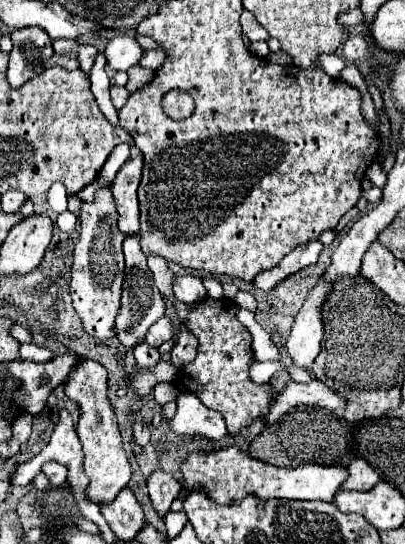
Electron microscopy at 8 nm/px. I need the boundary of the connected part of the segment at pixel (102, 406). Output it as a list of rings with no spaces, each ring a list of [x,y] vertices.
[[[82,358],[82,362],[66,380],[66,396],[76,400],[82,410],[76,432],[82,442],[84,472],[90,480],[90,484],[86,486],[86,498],[90,498],[90,502],[100,506],[110,504],[118,496],[118,492],[124,490],[126,484],[130,482],[130,464],[122,448],[122,438],[120,438],[114,410],[106,396],[106,382],[108,382],[106,368],[100,362],[94,362],[88,358]]]

